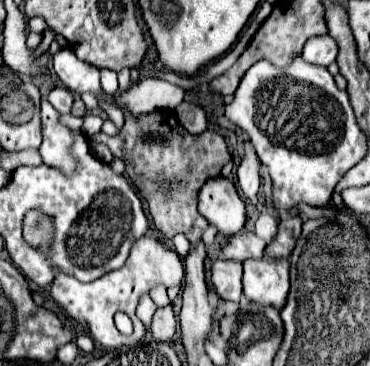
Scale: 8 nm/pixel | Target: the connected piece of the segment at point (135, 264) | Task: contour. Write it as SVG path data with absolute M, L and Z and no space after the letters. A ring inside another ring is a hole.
M143 236L133 244L130 256L128 256L128 260L122 268L118 268L118 270L114 270L114 272L94 280L94 282L88 282L88 284L82 284L68 274L56 274L50 294L66 310L66 314L70 318L88 324L90 334L98 344L102 344L106 349L113 350L120 348L120 346L132 346L144 336L144 324L136 316L138 298L144 292L150 292L150 288L156 286L156 284L180 285L184 274L181 258L174 250L164 248L153 237ZM120 310L126 312L133 322L134 330L130 336L123 336L116 330L116 326L112 322L114 314L120 312Z

